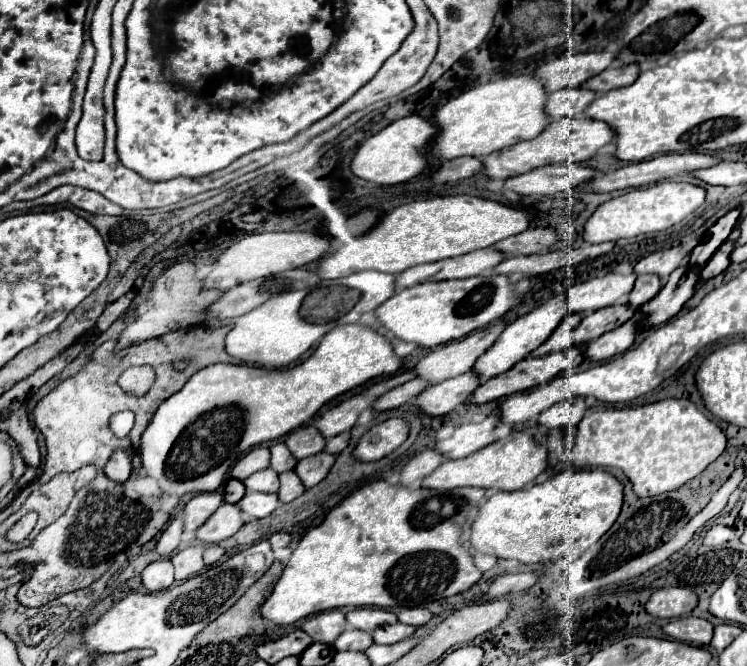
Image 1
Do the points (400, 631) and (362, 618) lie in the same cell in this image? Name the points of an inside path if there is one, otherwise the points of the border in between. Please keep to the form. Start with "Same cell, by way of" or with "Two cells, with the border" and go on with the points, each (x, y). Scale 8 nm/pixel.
Two cells, with the border (372, 632), (375, 631), (375, 629), (378, 629), (382, 626), (394, 625), (395, 623), (398, 623), (398, 621)

